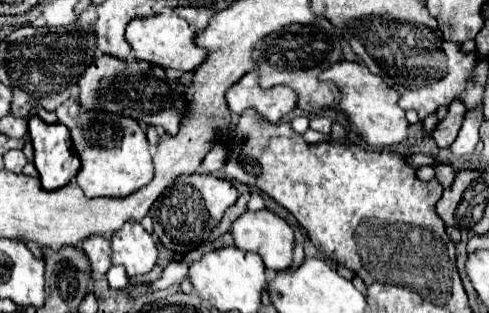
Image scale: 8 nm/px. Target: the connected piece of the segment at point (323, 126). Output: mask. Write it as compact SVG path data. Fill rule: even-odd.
M311 117L311 129L315 129L315 131L321 131L321 133L331 133L331 125L333 125L333 121L329 119L329 117Z

